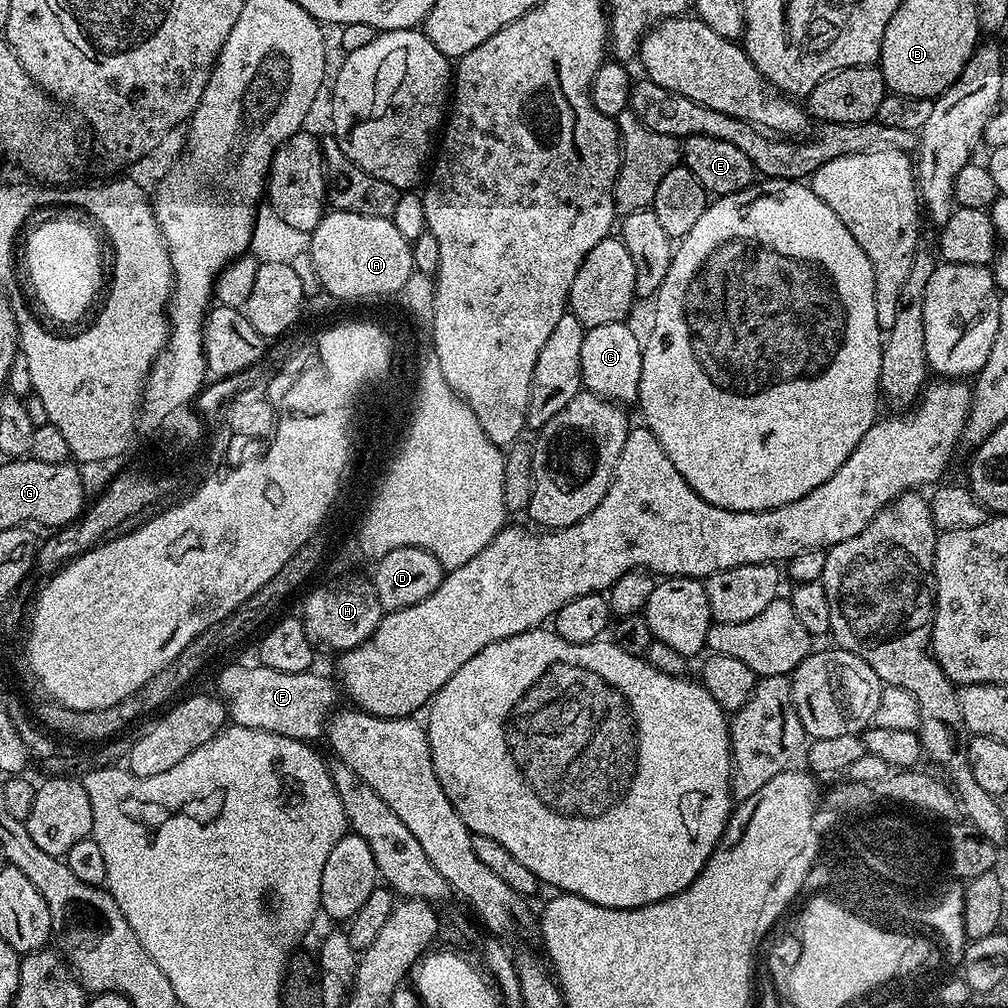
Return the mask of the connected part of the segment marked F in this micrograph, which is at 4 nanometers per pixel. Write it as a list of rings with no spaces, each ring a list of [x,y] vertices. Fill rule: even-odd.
[[[253,662],[253,664],[228,664],[221,670],[216,684],[220,687],[218,695],[224,701],[233,725],[282,734],[291,740],[316,742],[319,736],[321,739],[325,735],[329,715],[337,707],[337,685],[335,683],[332,685],[326,677],[315,676],[314,673],[315,671],[312,670],[307,672],[283,672],[282,670],[266,668],[259,662]]]

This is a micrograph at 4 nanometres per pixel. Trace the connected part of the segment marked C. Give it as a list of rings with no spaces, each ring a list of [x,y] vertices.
[[[606,322],[606,326],[594,326],[585,331],[582,338],[582,374],[583,387],[595,396],[604,396],[621,405],[635,401],[640,395],[642,378],[641,337],[636,337],[634,329],[628,322]]]

